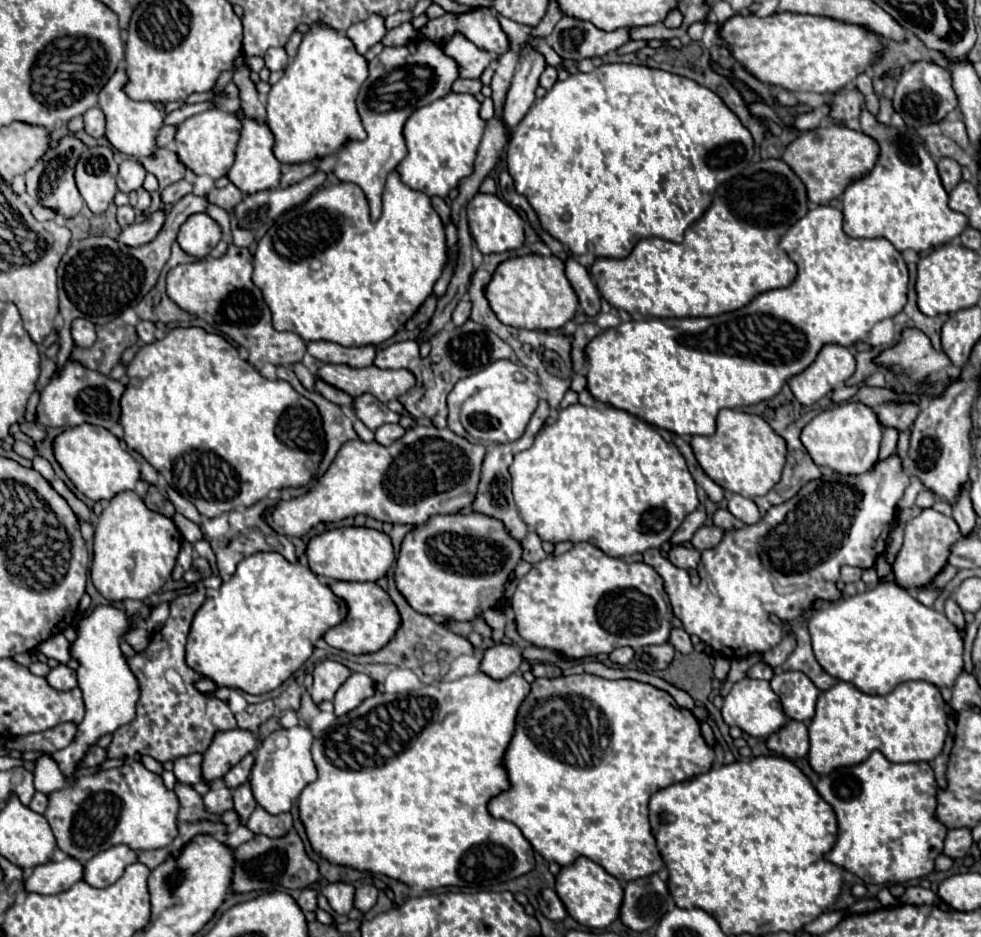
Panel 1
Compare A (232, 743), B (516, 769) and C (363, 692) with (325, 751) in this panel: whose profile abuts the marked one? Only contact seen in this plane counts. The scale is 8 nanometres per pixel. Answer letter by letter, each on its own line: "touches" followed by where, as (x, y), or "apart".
A: apart
B: touches (507, 781)
C: touches (358, 705)

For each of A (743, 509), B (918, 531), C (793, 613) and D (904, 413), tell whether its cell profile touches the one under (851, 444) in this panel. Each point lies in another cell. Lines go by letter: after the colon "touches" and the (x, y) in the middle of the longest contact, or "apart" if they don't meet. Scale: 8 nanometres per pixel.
A: apart
B: apart
C: touches (854, 474)
D: touches (878, 420)

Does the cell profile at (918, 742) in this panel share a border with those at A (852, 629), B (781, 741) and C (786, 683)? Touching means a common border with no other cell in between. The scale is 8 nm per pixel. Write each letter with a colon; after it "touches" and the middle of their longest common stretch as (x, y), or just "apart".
A: touches (891, 690)
B: touches (808, 740)
C: touches (815, 708)

